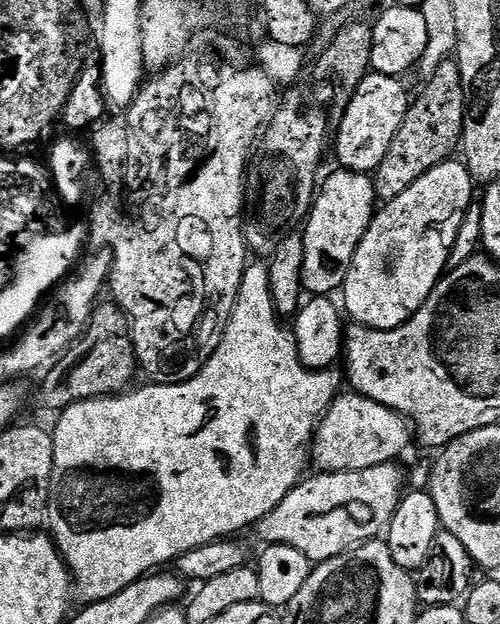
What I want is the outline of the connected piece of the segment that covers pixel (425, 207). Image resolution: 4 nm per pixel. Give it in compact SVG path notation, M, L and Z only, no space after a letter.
M443 162L423 173L410 188L404 189L394 200L386 202L381 207L382 211L380 208L369 222L363 241L359 241L355 249L355 257L349 266L343 288L343 311L350 320L353 318L354 324L373 327L376 331L394 331L395 328L402 327L425 304L435 285L446 274L457 234L463 225L467 209L475 201L473 174L464 162L453 162Z

